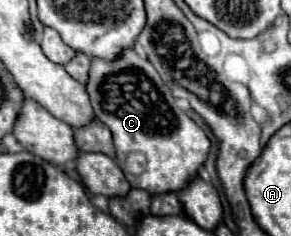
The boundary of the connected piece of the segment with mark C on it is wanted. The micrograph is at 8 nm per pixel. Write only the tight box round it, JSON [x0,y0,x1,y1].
[85,48,211,194]

